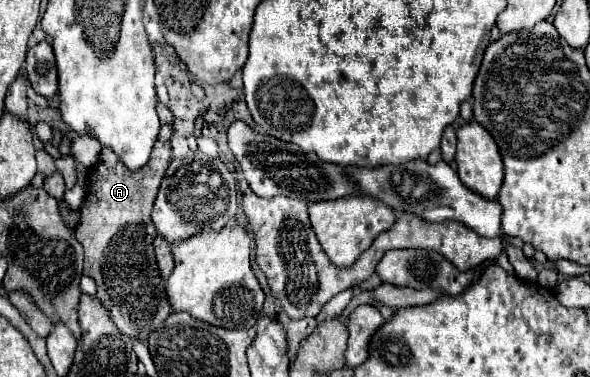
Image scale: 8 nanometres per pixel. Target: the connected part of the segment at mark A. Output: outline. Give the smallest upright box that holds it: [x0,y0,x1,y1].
[75,104,173,340]

